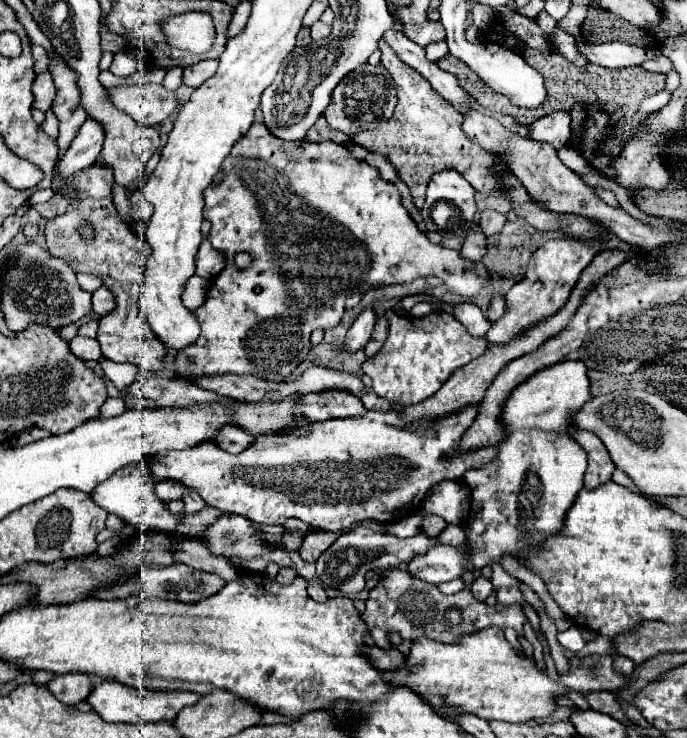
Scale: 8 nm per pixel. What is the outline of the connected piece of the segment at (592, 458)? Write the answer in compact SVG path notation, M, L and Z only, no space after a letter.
M572 431L572 437L578 441L578 445L588 455L588 469L586 469L586 477L584 477L584 487L596 489L602 483L610 481L616 465L612 463L604 443L590 431Z

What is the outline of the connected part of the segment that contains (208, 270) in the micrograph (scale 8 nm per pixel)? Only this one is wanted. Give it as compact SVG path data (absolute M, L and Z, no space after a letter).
M204 239L196 255L196 275L212 279L214 275L218 275L218 271L222 271L224 265L226 265L226 257L222 255L222 251L214 249L210 241Z

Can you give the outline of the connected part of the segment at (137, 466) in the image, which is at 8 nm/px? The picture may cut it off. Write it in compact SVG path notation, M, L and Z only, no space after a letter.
M144 459L142 463L134 463L130 467L122 467L122 471L116 471L110 479L100 483L92 491L92 499L96 505L100 505L108 513L120 517L124 523L134 525L138 531L174 533L176 525L180 523L180 517L168 513L166 505L154 495L154 483L148 475L148 459Z

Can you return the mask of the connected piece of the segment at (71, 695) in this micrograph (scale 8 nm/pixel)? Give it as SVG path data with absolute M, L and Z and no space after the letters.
M66 673L52 679L48 683L48 689L52 691L52 695L58 697L58 701L66 705L78 705L80 701L88 699L92 685L90 685L90 677L84 673Z

